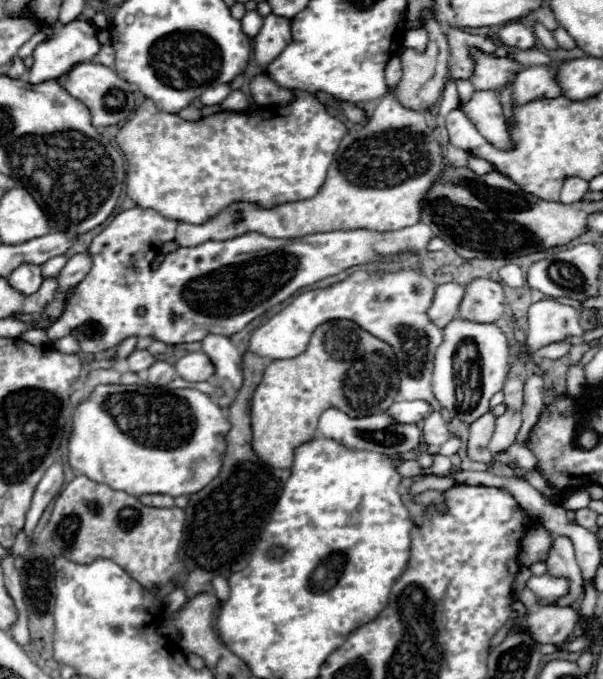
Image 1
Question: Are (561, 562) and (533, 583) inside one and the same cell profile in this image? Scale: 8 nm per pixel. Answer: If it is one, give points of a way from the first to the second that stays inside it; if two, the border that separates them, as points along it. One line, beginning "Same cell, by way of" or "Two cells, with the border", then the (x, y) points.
Two cells, with the border (547, 573), (556, 578), (568, 579), (569, 582), (567, 595), (561, 597), (559, 601), (555, 601), (554, 605)

